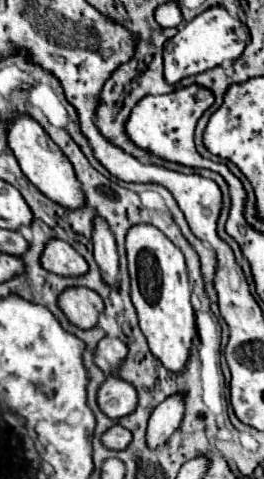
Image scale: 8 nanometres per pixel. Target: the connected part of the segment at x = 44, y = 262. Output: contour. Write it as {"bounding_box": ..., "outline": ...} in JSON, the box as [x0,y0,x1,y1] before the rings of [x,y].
{"bounding_box":[40,239,86,275],"outline":[[[50,239],[44,245],[44,251],[40,255],[40,265],[56,275],[82,275],[86,273],[86,261],[84,257],[74,251],[66,241],[60,239]]]}

